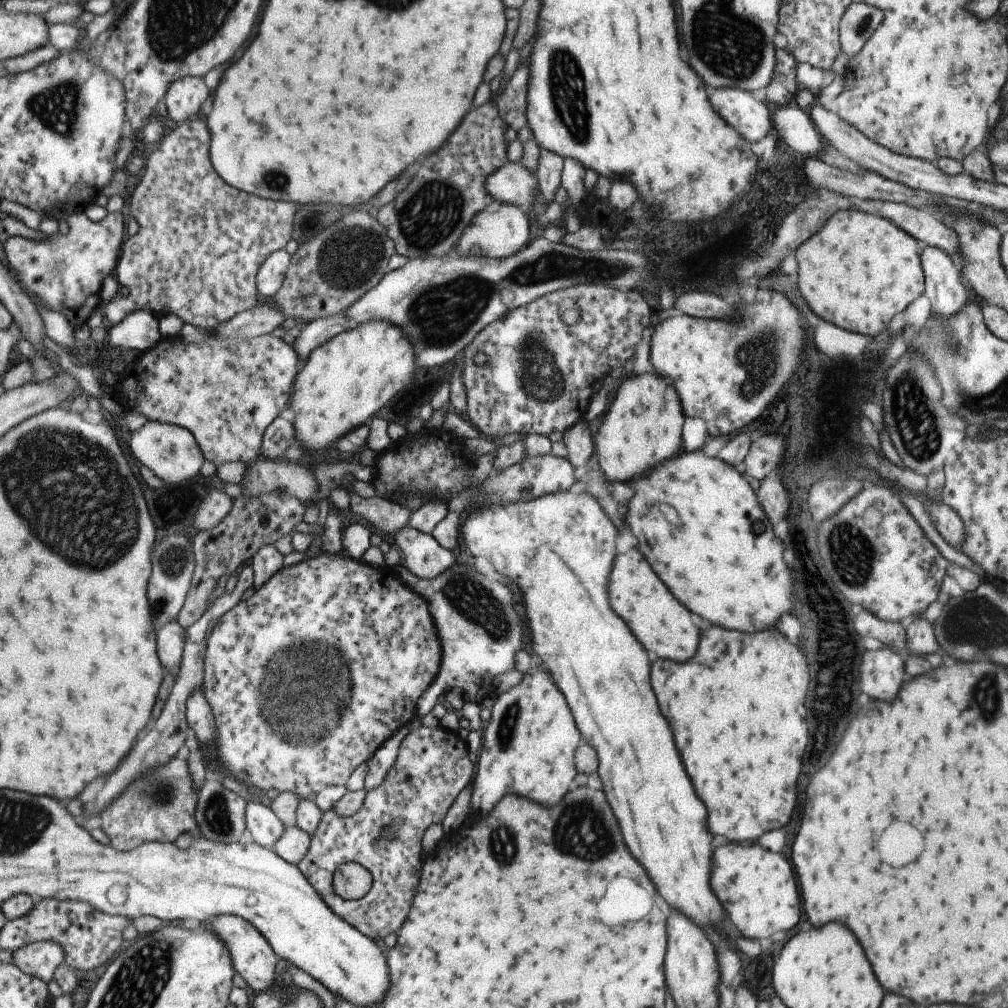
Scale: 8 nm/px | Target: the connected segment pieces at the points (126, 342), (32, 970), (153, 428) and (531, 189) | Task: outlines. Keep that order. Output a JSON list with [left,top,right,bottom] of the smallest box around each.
[[104,309,161,351],[11,941,62,983],[129,420,204,484],[484,163,539,205]]

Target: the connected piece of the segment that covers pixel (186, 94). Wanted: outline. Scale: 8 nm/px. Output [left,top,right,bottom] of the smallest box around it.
[163,76,209,124]

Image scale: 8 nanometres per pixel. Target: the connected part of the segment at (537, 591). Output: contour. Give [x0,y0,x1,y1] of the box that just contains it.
[459,491,725,931]

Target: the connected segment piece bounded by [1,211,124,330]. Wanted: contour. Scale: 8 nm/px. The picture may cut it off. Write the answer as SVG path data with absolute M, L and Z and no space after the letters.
M121 211L107 212L97 222L92 222L83 213L73 213L68 219L68 232L51 234L44 239L27 239L18 235L12 235L1 244L5 258L16 272L21 288L25 287L44 307L61 313L70 324L72 330L78 325L85 323L91 312L99 304L98 292L101 281L107 276L114 274L120 254L121 238L123 238L123 216Z

